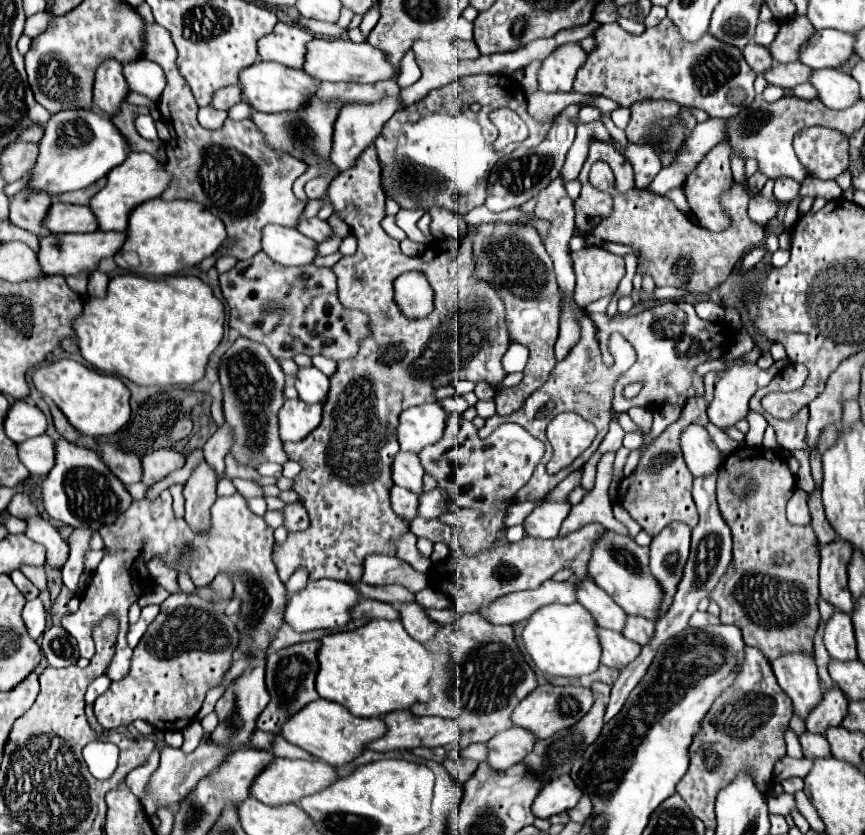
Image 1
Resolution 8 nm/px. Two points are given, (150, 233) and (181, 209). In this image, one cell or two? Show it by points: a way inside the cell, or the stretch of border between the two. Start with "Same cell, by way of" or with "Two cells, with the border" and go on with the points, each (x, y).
Same cell, by way of (173, 225)

